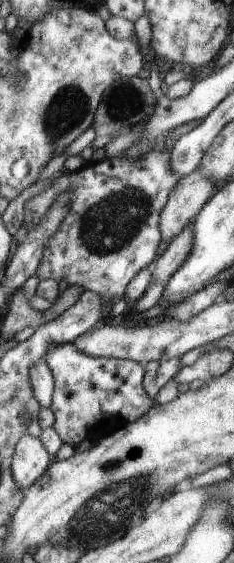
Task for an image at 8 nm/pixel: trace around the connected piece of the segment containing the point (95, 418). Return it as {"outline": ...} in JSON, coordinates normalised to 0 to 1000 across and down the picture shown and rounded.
{"outline":[[[308,609],[239,613],[214,620],[214,627],[197,627],[188,641],[226,671],[226,705],[209,725],[231,737],[231,753],[218,758],[248,769],[256,782],[308,796],[350,780],[415,782],[483,762],[581,748],[658,723],[662,709],[615,691],[611,648],[581,641],[376,634],[316,620]]]}

